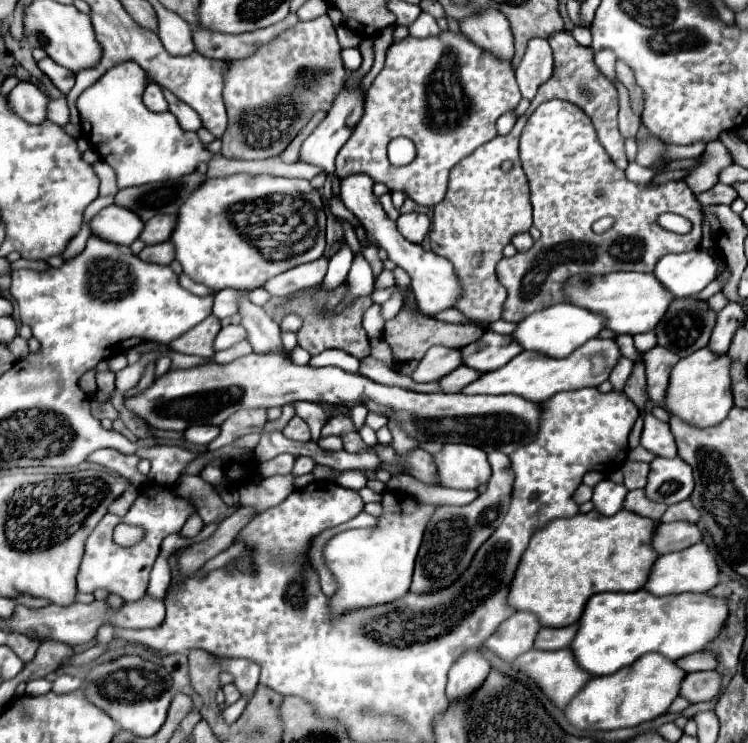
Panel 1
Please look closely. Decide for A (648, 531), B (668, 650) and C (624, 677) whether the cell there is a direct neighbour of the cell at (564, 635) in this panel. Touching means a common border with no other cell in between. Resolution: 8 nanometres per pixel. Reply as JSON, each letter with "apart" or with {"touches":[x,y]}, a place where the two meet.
{"A":{"touches":[559,626]},"B":{"touches":[575,634]},"C":"apart"}

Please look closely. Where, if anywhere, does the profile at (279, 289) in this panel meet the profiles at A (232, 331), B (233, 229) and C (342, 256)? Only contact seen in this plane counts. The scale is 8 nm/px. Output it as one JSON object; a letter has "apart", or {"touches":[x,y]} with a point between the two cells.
{"A":"apart","B":{"touches":[292,268]},"C":{"touches":[325,273]}}

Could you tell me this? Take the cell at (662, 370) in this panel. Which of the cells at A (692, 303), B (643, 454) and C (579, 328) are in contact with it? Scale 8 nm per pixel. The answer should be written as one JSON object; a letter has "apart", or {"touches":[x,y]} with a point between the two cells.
{"A":{"touches":[670,350]},"B":"apart","C":"apart"}

